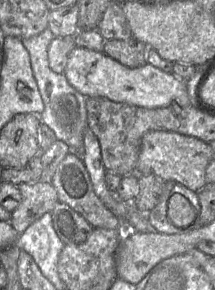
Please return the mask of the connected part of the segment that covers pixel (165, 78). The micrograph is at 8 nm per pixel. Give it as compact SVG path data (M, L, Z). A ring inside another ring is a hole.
M77 46L71 51L64 75L68 82L86 97L107 98L147 109L167 107L171 104L192 106L185 81L173 73L166 73L148 63L138 68L128 68L103 52L84 47Z

